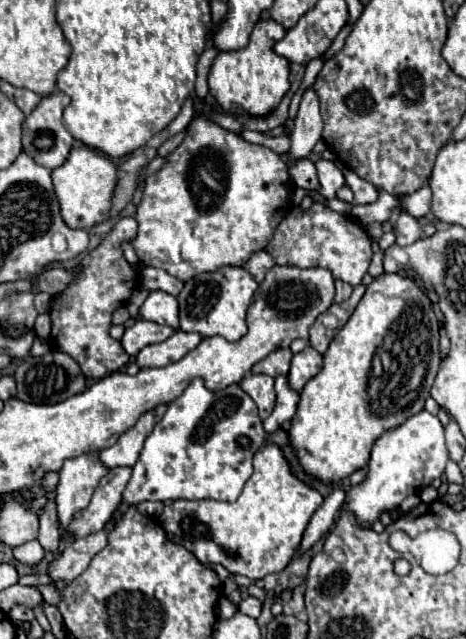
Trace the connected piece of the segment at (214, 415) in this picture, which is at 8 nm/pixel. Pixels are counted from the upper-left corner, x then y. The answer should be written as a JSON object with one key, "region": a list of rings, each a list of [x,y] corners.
{"region":[[[194,379],[194,383],[168,405],[164,417],[148,435],[140,459],[132,467],[132,477],[122,495],[120,509],[142,501],[234,501],[252,475],[252,457],[262,447],[264,439],[266,433],[256,403],[240,385],[210,391],[200,379]]]}

